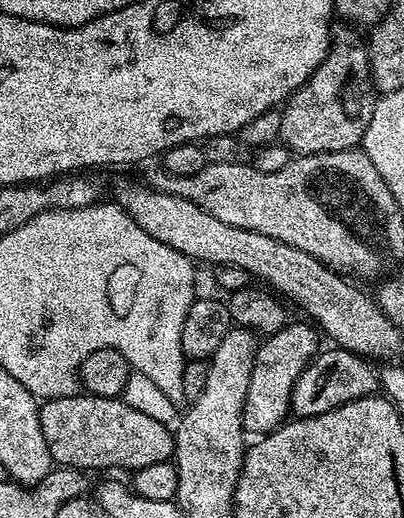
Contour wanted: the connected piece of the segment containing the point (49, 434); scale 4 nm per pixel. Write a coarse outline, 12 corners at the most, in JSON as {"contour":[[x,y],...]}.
{"contour":[[127,399],[40,404],[42,438],[66,468],[173,459],[171,427]]}

